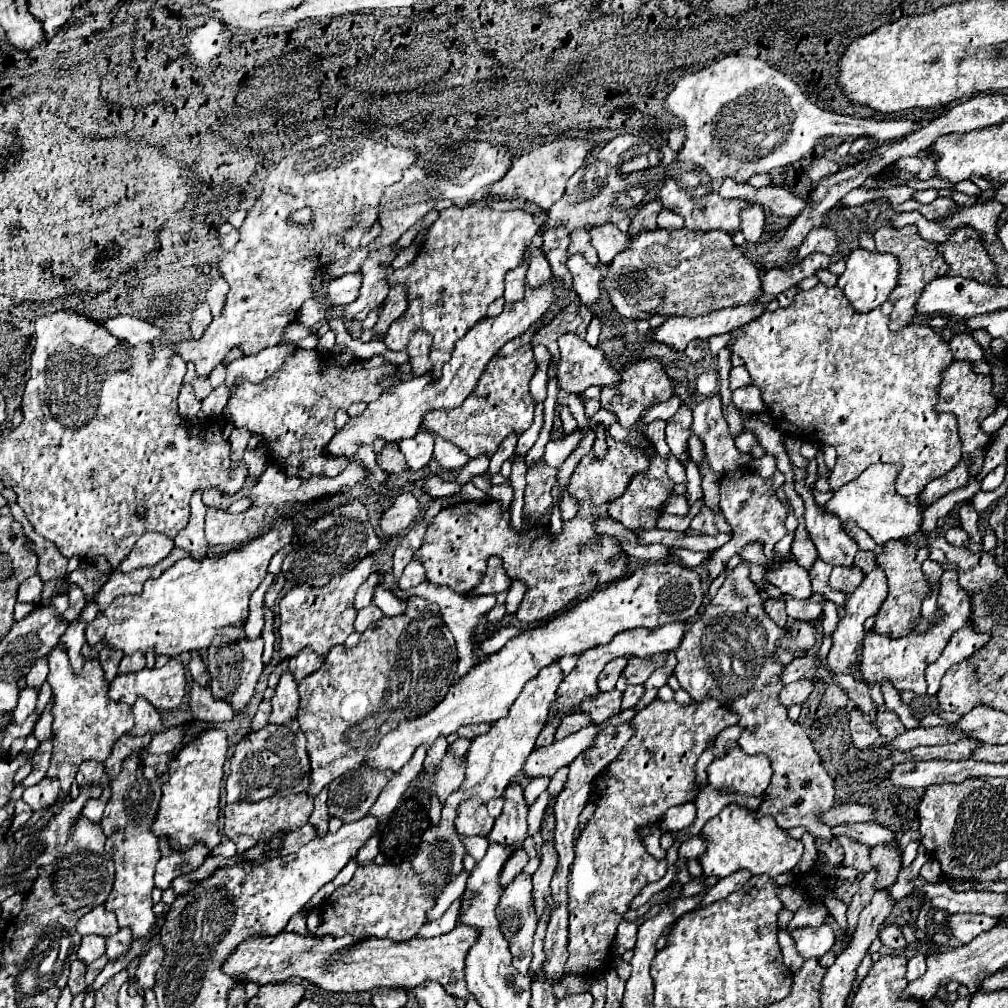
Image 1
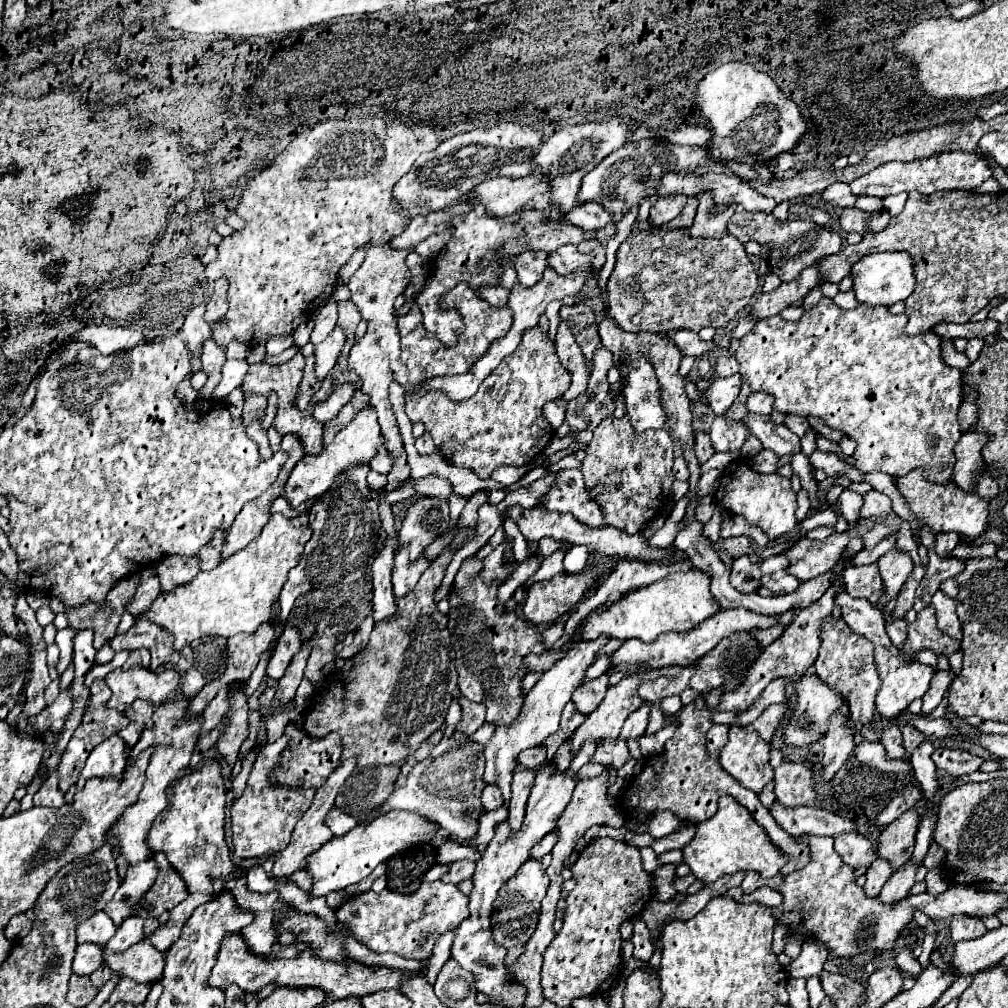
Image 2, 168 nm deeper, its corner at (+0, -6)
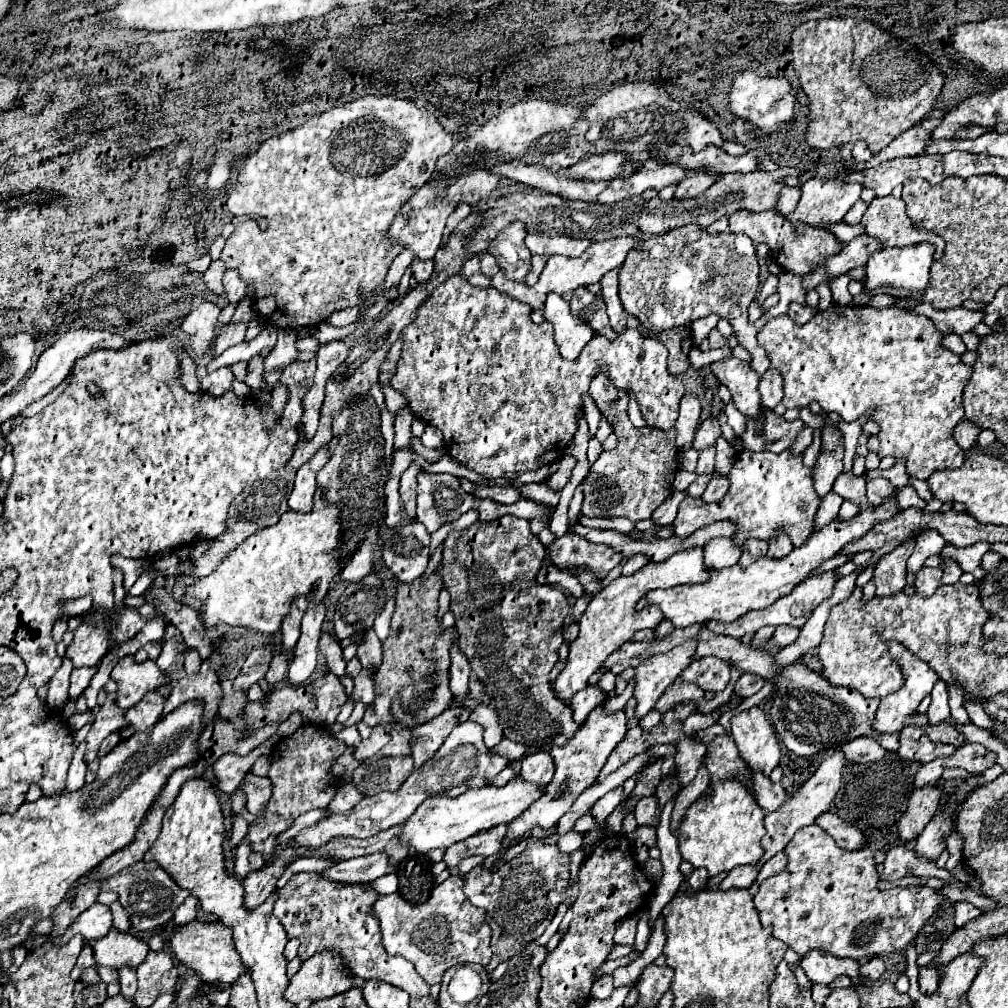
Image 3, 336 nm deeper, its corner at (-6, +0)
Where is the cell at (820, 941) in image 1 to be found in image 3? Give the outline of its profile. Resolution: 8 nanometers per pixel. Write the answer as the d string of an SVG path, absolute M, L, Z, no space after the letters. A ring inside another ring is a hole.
M810 950L802 958L802 970L814 984L830 984L838 974L846 974L854 984L860 984L858 962L852 958L832 958L832 954L822 954L820 950Z

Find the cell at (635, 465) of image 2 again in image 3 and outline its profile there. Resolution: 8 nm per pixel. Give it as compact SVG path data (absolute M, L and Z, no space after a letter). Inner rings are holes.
M620 412L612 430L618 436L618 444L610 452L602 452L598 460L590 466L590 472L584 480L584 516L600 516L600 518L618 518L624 516L632 522L650 518L652 512L672 494L672 482L678 472L676 454L680 452L676 446L676 428L660 430L660 428L634 428L628 420L626 412Z

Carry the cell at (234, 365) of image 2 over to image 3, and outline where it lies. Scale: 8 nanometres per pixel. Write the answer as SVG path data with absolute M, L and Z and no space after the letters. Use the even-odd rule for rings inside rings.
M224 366L224 368L218 368L216 372L208 374L200 382L202 382L202 390L204 392L208 392L212 396L222 396L222 394L226 394L232 388L234 374L232 374L230 366Z

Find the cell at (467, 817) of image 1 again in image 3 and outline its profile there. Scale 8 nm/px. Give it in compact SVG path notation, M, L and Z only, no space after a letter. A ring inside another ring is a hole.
M462 722L456 726L450 736L444 740L440 750L424 764L420 770L414 770L408 780L394 792L382 792L372 798L362 798L352 810L346 814L336 814L330 818L324 818L312 828L304 828L290 844L292 846L322 846L324 842L332 840L334 836L354 836L354 838L370 838L378 834L380 830L386 830L390 826L396 826L404 822L416 808L418 804L436 794L446 794L446 796L458 796L466 792L468 788L476 786L488 786L492 780L498 776L498 772L508 764L506 758L492 754L492 750L484 744L484 728L474 722Z

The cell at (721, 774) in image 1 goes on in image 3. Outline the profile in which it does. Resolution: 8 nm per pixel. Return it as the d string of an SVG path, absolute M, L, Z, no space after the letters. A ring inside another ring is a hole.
M758 706L744 710L730 720L730 726L740 758L752 770L760 770L764 776L770 776L780 762L780 744L764 712Z

